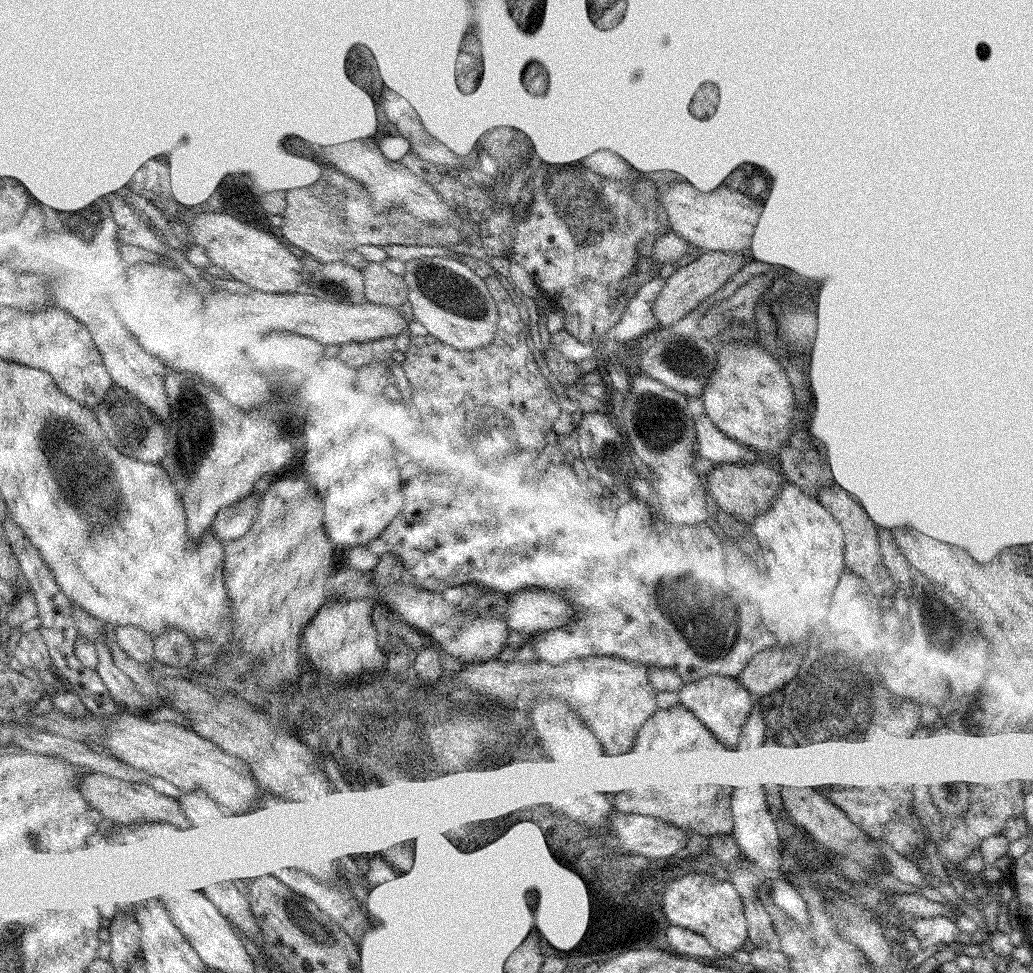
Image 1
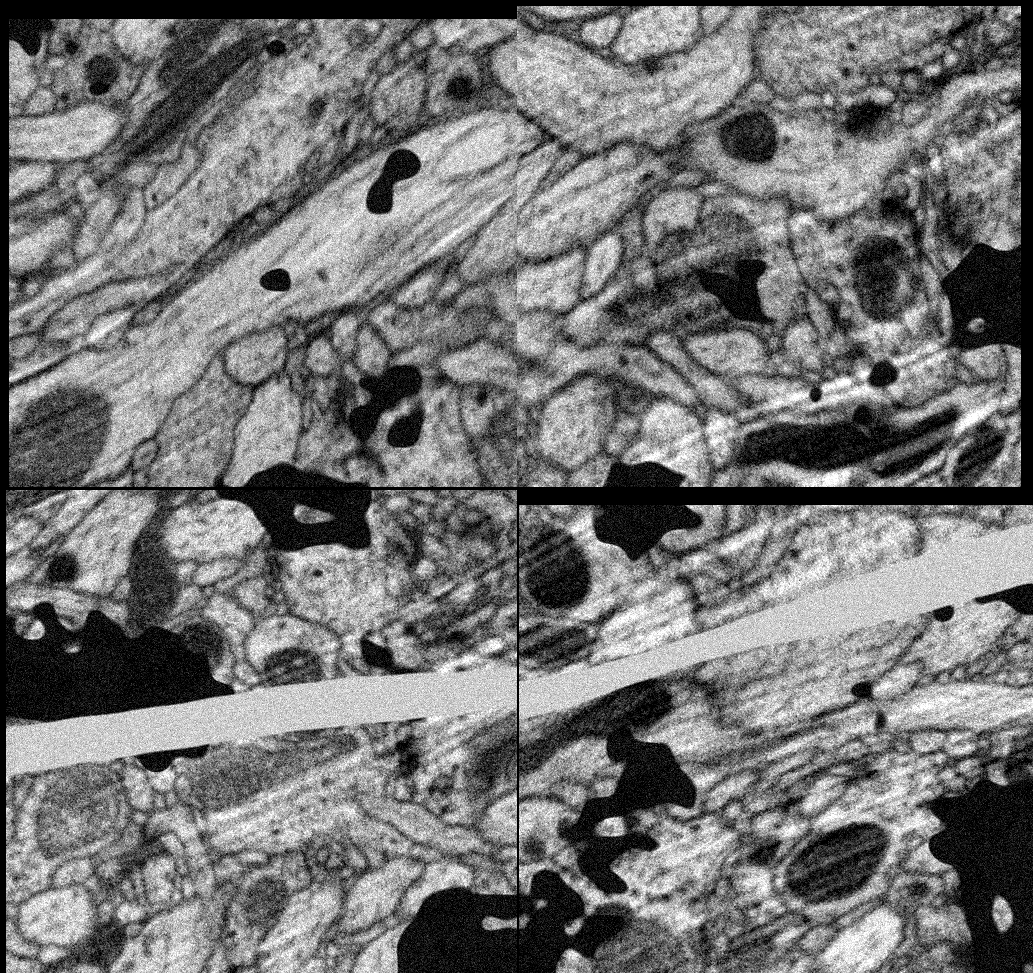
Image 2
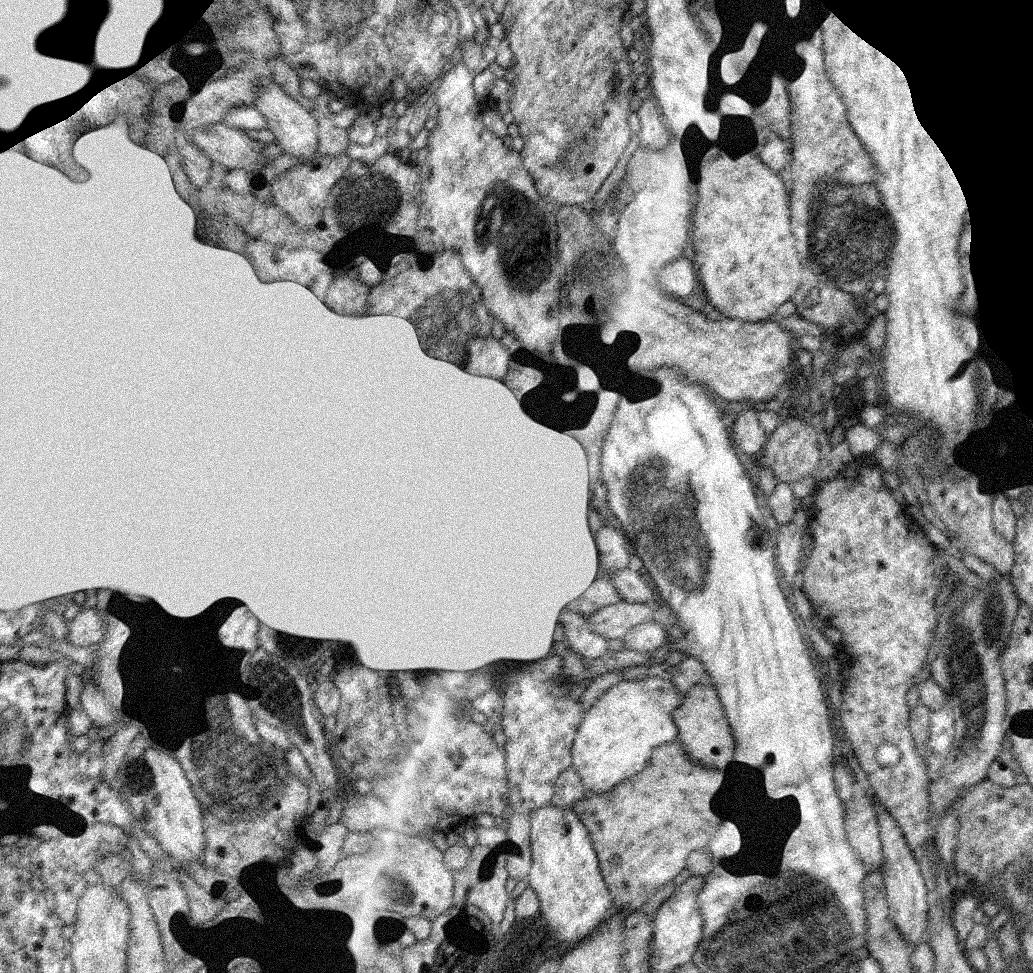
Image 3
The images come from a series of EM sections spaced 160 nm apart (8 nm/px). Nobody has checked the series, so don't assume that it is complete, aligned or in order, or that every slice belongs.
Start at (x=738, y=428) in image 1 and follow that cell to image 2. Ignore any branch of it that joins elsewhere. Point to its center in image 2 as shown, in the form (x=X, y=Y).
(x=659, y=619)

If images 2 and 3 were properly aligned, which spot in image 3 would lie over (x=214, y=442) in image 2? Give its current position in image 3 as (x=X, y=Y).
(x=653, y=799)

